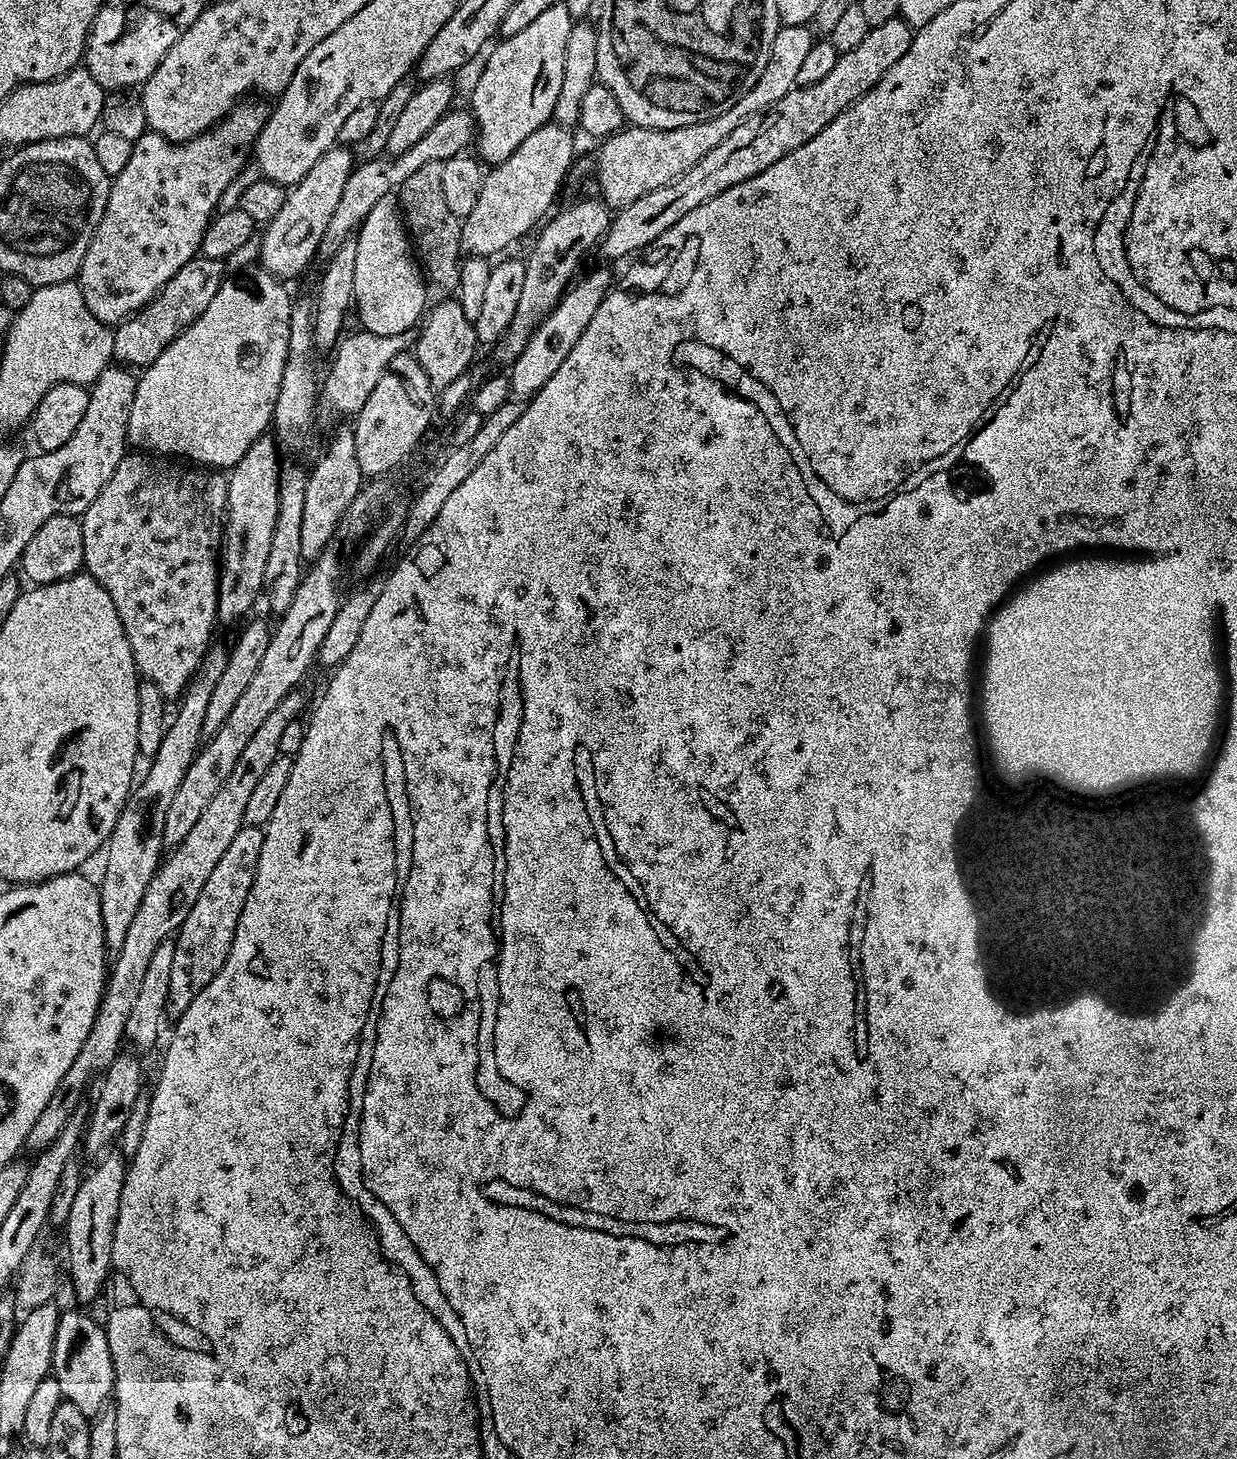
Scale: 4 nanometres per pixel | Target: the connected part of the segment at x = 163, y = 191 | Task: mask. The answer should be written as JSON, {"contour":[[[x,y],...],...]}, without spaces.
{"contour":[[[245,98],[224,117],[220,123],[208,129],[200,136],[196,136],[193,140],[185,140],[177,142],[168,140],[164,136],[158,135],[154,131],[143,132],[137,140],[133,140],[132,149],[130,150],[130,158],[126,161],[126,166],[122,170],[122,174],[118,174],[112,180],[112,188],[108,191],[108,201],[106,202],[106,210],[102,214],[102,224],[100,225],[99,234],[94,238],[90,238],[90,246],[86,250],[86,258],[82,258],[82,266],[78,273],[78,283],[84,290],[84,297],[90,306],[92,313],[97,316],[103,324],[115,326],[123,324],[133,314],[145,308],[149,302],[154,299],[161,290],[170,282],[170,278],[174,278],[174,274],[178,274],[178,270],[182,270],[182,266],[186,266],[186,262],[190,262],[200,251],[200,243],[204,237],[204,231],[208,229],[208,224],[213,218],[214,213],[219,206],[219,199],[222,198],[223,191],[230,186],[230,182],[234,182],[235,178],[243,170],[245,164],[249,163],[250,153],[253,151],[255,142],[260,137],[260,131],[264,128],[264,123],[268,121],[270,115],[269,105],[264,105],[265,101],[260,98]]]}

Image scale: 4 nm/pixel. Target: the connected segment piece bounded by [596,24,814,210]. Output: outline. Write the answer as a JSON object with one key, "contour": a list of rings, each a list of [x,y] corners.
{"contour":[[[802,24],[780,27],[778,34],[774,34],[774,46],[770,46],[770,62],[766,62],[766,70],[762,70],[762,78],[758,78],[758,82],[754,82],[754,86],[750,86],[750,90],[746,90],[746,94],[742,94],[742,98],[738,98],[738,102],[734,102],[734,106],[730,106],[730,110],[725,110],[723,114],[702,122],[694,122],[690,126],[678,126],[670,130],[625,126],[614,135],[601,139],[600,149],[596,152],[596,184],[600,187],[599,195],[604,203],[613,210],[619,210],[630,206],[630,202],[638,202],[642,194],[650,194],[650,190],[658,190],[658,186],[673,184],[682,174],[686,174],[686,170],[690,170],[690,166],[702,162],[702,158],[706,158],[706,154],[710,154],[714,146],[722,143],[722,138],[730,138],[731,132],[738,130],[738,126],[742,126],[762,112],[767,112],[770,106],[774,106],[774,102],[778,102],[778,98],[790,94],[790,90],[796,87],[798,74],[802,70],[802,65],[806,63],[806,54],[810,51],[813,42],[814,32],[811,27]]]}

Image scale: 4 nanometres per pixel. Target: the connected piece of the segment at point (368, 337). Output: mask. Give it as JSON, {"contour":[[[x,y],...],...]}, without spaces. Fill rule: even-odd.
{"contour":[[[357,330],[349,331],[341,339],[334,349],[336,357],[332,360],[332,369],[328,372],[328,377],[322,380],[322,400],[328,403],[328,408],[332,412],[337,412],[340,416],[355,417],[357,412],[362,411],[374,386],[384,377],[388,371],[390,362],[397,356],[407,353],[413,347],[414,336],[412,332],[402,334],[374,334]]]}

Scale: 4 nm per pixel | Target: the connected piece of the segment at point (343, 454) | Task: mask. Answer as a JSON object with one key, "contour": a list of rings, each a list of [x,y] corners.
{"contour":[[[351,427],[340,428],[333,434],[328,450],[317,462],[316,469],[311,469],[308,478],[306,506],[302,510],[302,558],[306,562],[315,562],[333,543],[332,539],[337,539],[342,518],[365,483],[362,466],[358,466],[355,431]]]}

